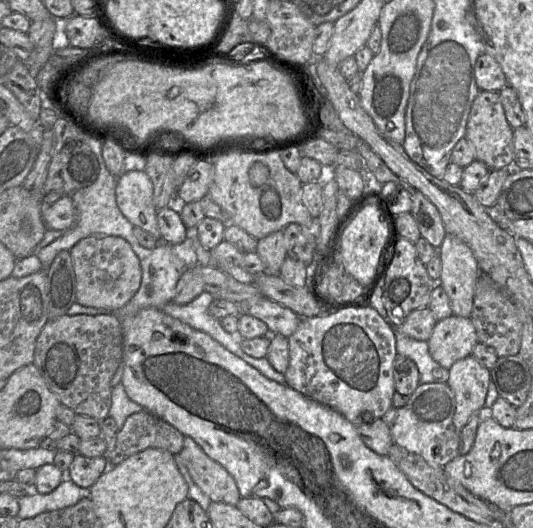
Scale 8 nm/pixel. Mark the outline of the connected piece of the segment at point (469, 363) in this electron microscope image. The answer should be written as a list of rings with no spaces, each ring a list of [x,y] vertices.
[[[472,355],[456,361],[449,369],[447,384],[455,397],[453,423],[461,428],[472,414],[485,406],[490,369]]]

